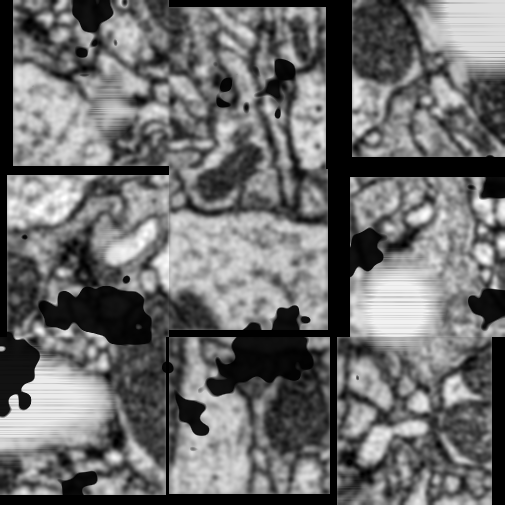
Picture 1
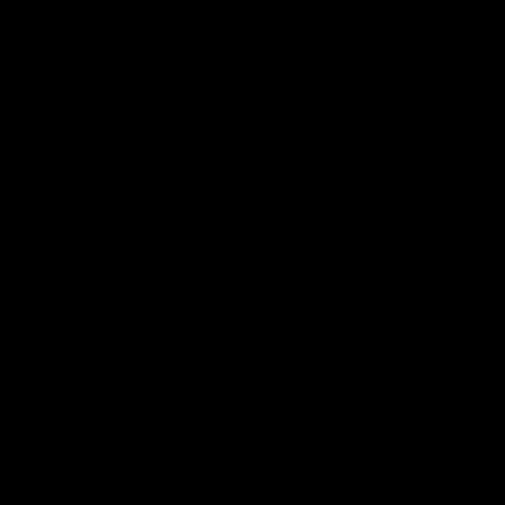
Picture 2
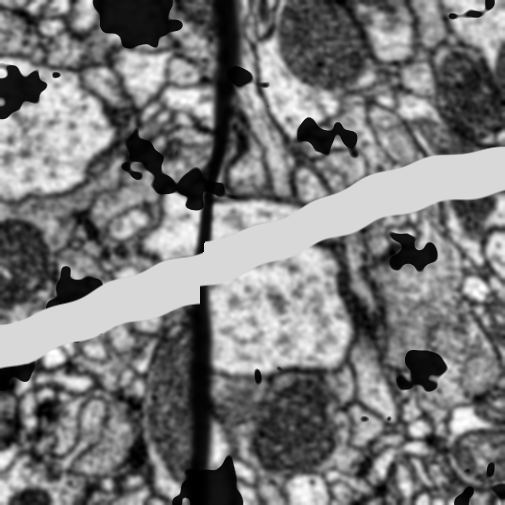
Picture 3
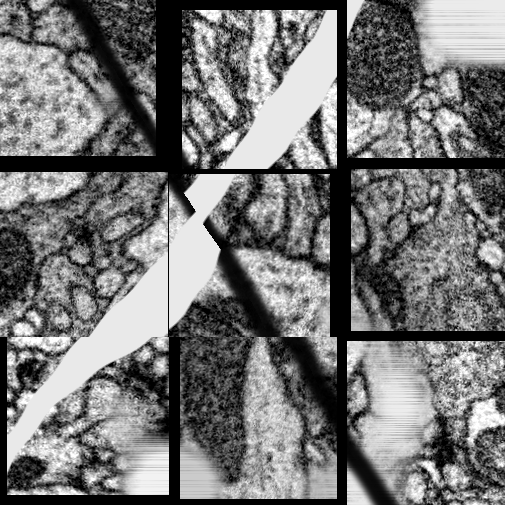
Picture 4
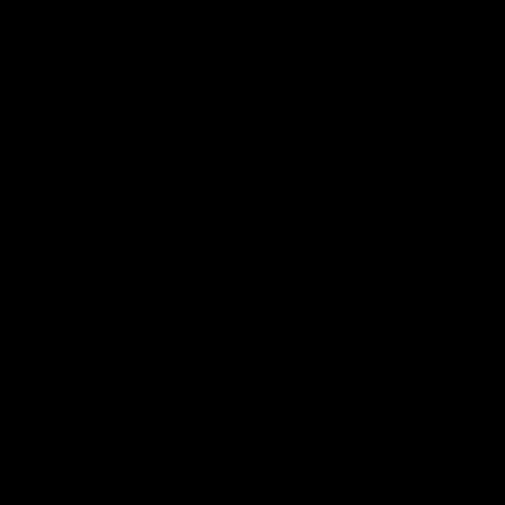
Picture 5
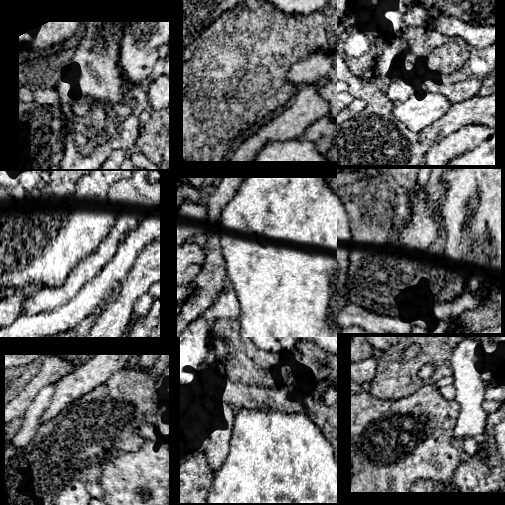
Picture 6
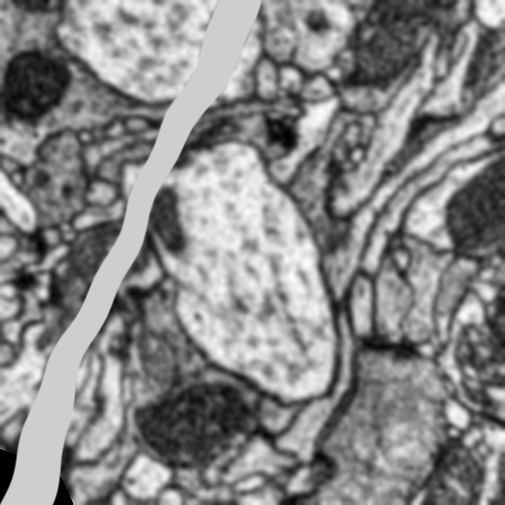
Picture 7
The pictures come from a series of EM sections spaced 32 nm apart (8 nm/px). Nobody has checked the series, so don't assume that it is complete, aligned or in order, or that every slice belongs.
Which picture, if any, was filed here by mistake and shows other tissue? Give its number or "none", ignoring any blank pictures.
none

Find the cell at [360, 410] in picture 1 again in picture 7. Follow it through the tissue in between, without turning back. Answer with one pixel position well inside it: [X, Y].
[259, 459]

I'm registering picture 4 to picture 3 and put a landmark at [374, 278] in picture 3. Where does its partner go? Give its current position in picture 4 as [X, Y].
[394, 268]

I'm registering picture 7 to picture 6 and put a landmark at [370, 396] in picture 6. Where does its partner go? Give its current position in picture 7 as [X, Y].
[74, 127]

